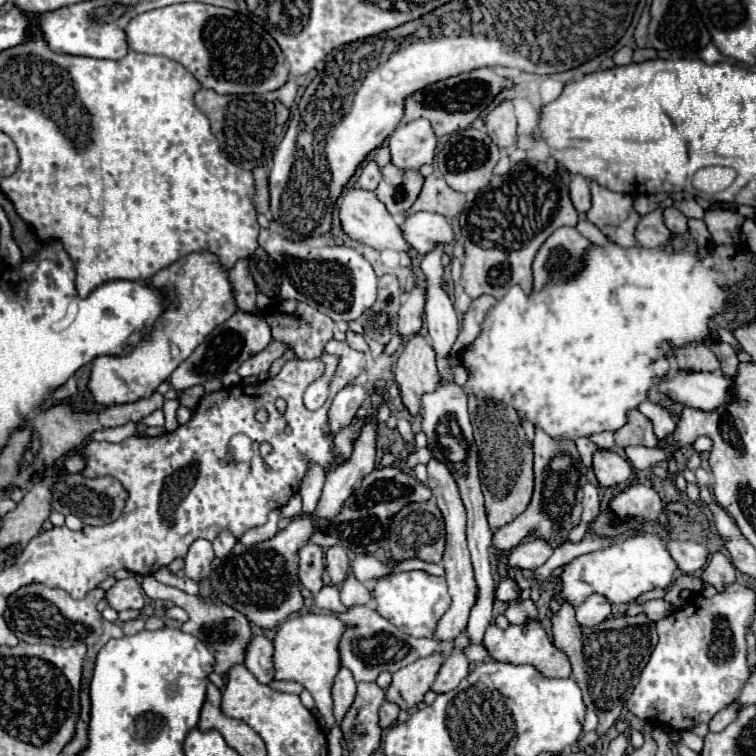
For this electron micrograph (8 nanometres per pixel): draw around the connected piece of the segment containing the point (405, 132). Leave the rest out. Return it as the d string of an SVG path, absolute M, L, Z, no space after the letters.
M418 118L408 124L400 124L394 134L388 138L388 146L392 152L392 162L400 170L420 168L424 164L432 164L436 156L438 138L432 130L432 124L426 118Z

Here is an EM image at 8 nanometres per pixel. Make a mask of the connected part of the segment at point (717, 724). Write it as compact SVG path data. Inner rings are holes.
M734 702L734 704L726 706L724 710L720 710L720 712L710 720L710 730L712 730L712 732L724 730L724 728L734 720L734 716L736 716L736 712L738 712L738 710L740 710L738 702Z

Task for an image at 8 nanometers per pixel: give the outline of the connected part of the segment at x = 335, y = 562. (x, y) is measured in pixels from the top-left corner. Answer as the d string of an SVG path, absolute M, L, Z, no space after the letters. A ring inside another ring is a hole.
M332 546L326 550L326 570L330 576L330 582L334 586L340 586L348 574L350 574L350 560L342 546Z

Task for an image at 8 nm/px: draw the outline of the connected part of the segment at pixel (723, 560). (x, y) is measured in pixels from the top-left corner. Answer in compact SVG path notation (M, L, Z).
M714 552L710 556L710 562L708 562L706 570L702 572L702 582L710 582L718 592L724 592L726 586L736 582L734 572L736 570L734 570L732 562L722 552Z

